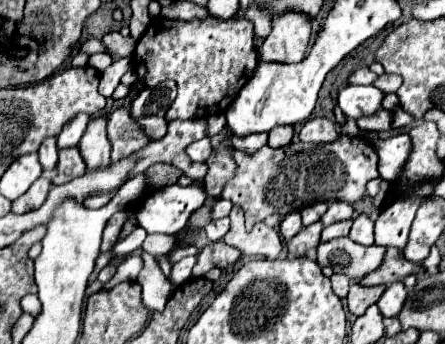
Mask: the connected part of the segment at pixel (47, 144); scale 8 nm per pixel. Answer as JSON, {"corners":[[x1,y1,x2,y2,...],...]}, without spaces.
{"corners":[[48,137,42,141,40,149,38,149,38,155,40,155,40,163,44,169,54,169,56,163,58,163,58,145,56,145,56,139]]}

